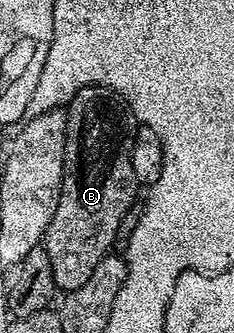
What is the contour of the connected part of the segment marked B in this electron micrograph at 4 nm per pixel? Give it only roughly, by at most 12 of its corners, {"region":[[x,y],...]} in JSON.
{"region":[[106,88],[67,105],[63,185],[43,240],[79,289],[139,190]]}

